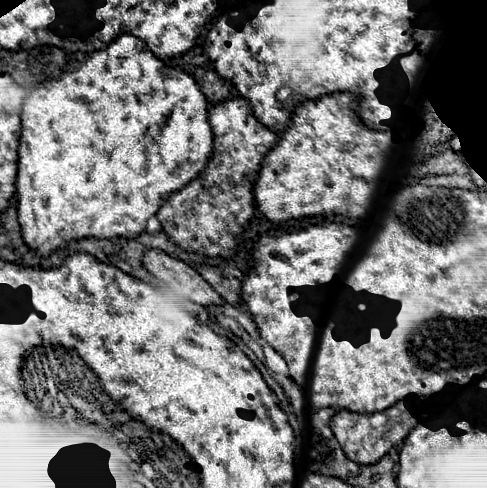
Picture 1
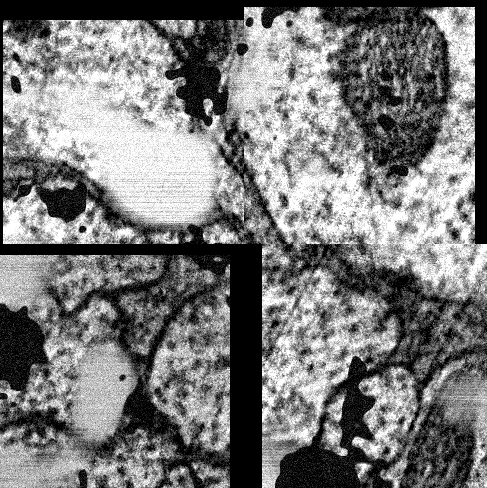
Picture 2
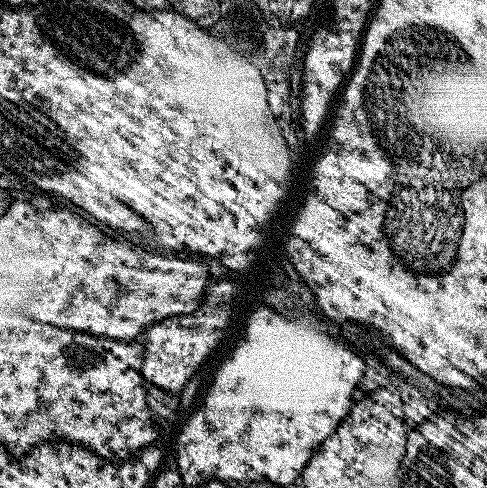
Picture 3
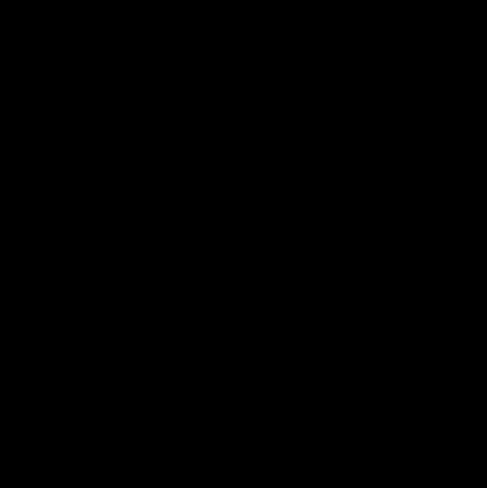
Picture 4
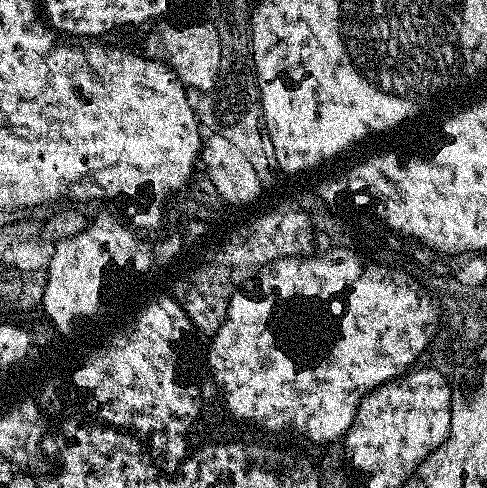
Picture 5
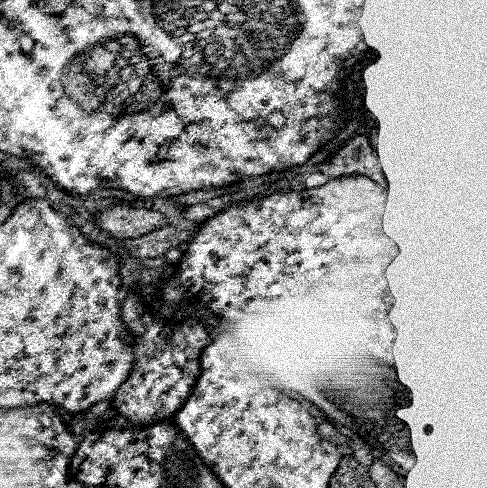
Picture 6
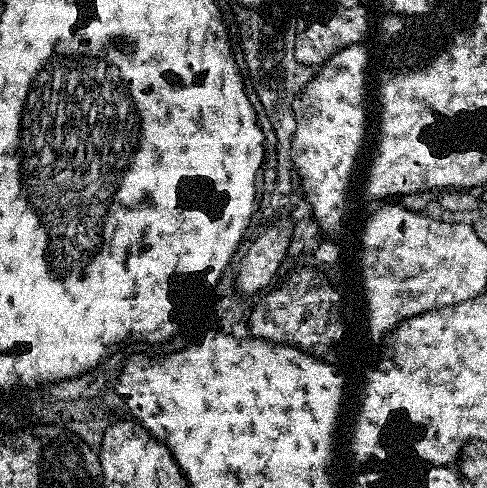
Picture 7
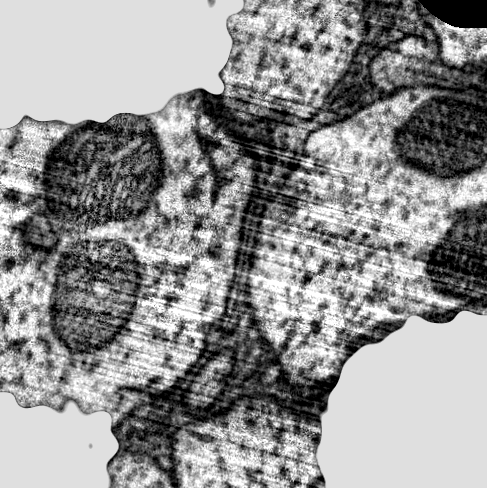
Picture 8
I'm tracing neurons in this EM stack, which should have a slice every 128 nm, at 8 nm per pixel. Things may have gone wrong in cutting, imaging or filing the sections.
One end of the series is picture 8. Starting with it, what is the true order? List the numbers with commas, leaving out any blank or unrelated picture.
8, 6, 3, 1, 7, 2, 5

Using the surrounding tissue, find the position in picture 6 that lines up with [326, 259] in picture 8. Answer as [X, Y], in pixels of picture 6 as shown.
[259, 253]

